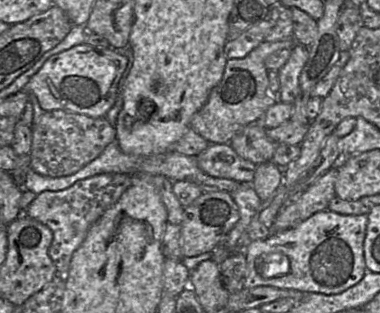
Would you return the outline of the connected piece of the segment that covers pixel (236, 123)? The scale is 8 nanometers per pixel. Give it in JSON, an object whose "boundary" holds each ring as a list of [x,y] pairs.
{"boundary":[[[293,37],[276,42],[263,41],[244,58],[228,59],[222,79],[212,89],[204,106],[193,115],[190,127],[210,144],[230,144],[237,134],[276,102],[269,91],[266,57],[284,48],[292,49],[295,44],[299,43]]]}

